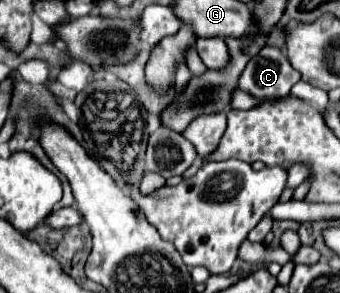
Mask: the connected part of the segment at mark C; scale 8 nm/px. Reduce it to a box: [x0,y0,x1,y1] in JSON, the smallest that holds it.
[239,46,301,98]

